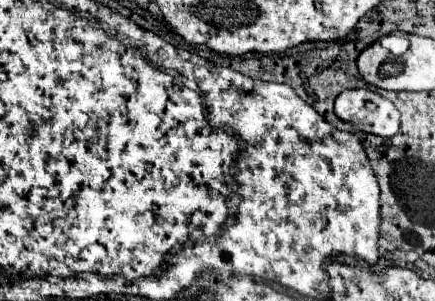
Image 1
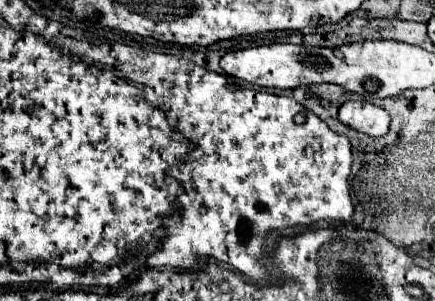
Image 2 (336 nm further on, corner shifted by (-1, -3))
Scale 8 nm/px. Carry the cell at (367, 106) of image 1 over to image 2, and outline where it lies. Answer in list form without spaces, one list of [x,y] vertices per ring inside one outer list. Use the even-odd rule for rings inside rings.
[[[345,102],[339,108],[339,120],[367,136],[385,136],[389,132],[389,112],[371,102]]]

